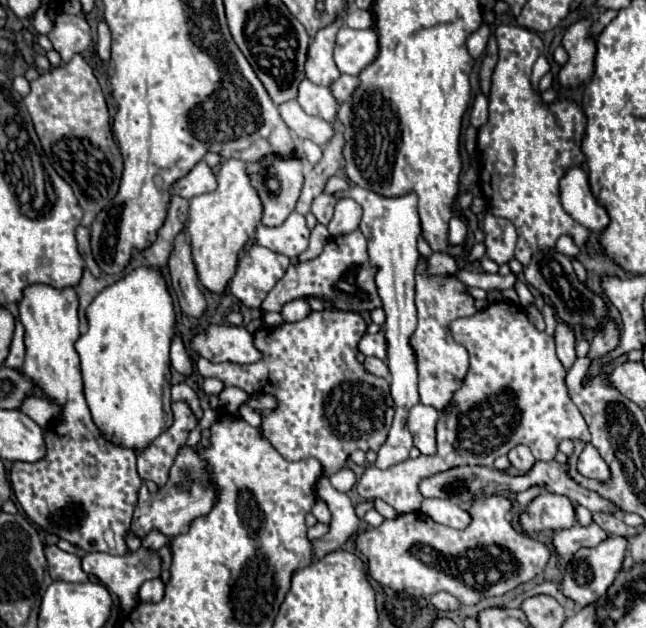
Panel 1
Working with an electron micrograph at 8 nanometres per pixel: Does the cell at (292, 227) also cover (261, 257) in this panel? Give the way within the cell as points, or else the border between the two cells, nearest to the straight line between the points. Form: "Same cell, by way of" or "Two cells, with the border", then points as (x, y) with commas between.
Two cells, with the border (254, 241), (262, 247), (267, 247), (276, 253), (286, 255), (286, 257), (291, 259), (292, 263)

